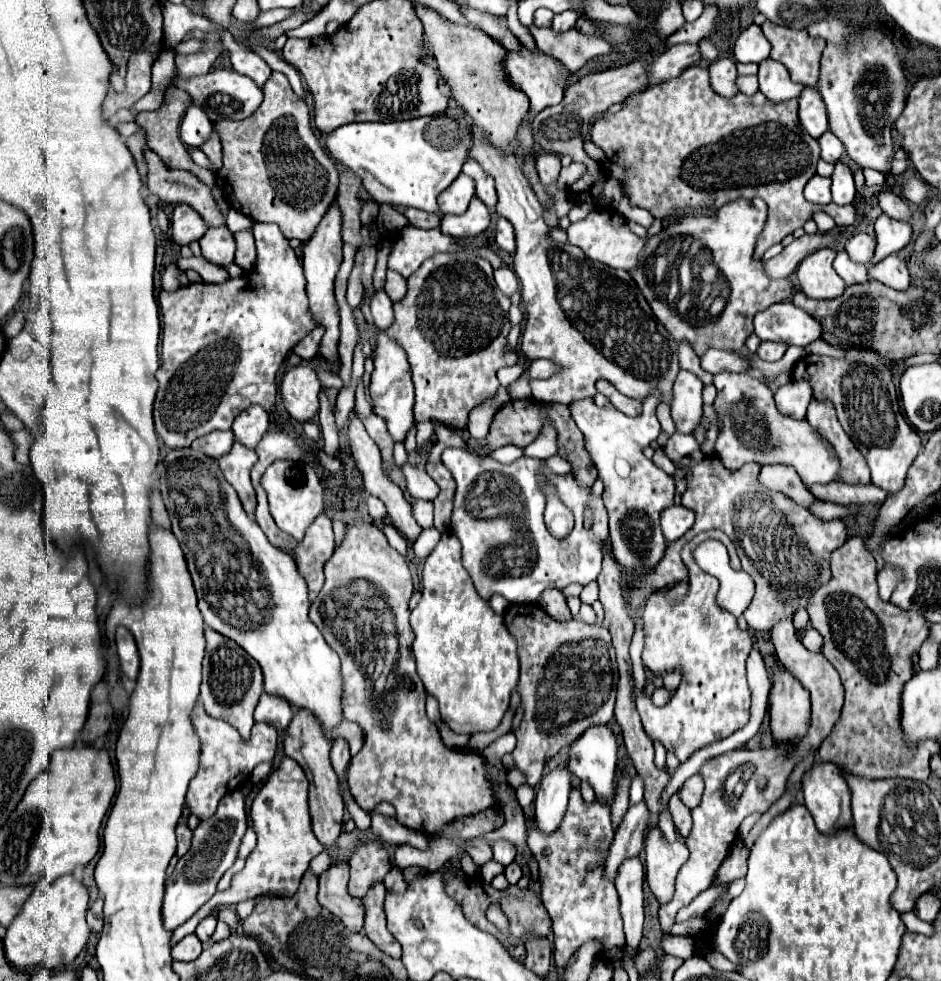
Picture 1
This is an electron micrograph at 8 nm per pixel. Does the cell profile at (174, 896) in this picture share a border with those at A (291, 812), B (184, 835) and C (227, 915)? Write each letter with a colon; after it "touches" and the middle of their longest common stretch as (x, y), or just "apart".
A: touches (207, 901)
B: touches (189, 847)
C: apart

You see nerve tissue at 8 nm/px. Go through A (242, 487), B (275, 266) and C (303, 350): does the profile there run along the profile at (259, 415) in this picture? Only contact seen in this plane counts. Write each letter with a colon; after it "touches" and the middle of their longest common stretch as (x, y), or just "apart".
A: touches (243, 445)
B: touches (249, 407)
C: apart

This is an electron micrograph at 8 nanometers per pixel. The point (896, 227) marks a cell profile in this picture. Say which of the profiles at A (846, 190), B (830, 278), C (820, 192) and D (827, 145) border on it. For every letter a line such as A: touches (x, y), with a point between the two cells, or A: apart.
A: apart
B: apart
C: apart
D: apart

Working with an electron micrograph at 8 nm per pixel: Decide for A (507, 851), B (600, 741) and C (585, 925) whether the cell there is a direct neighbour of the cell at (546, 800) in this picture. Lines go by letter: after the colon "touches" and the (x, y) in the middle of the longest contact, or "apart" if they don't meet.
A: apart
B: touches (568, 769)
C: touches (560, 822)

